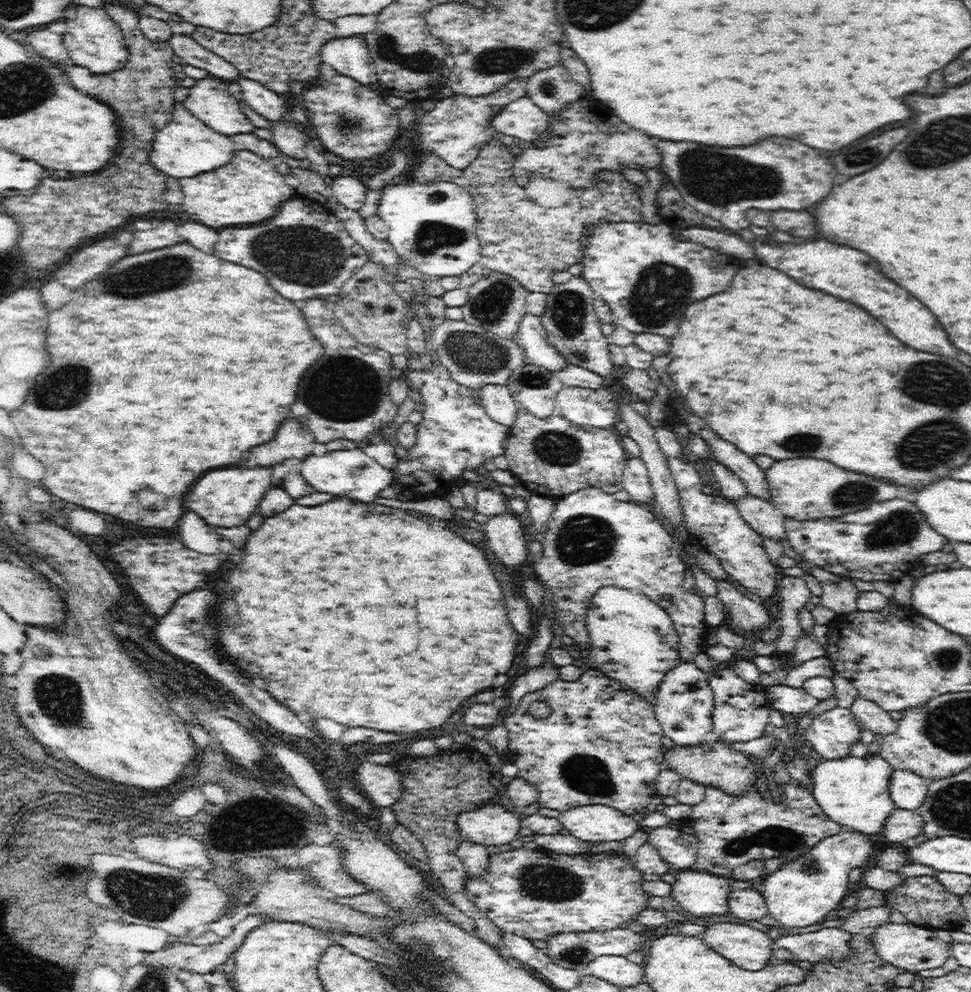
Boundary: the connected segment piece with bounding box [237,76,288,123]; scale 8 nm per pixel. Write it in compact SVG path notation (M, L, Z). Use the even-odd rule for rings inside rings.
M242 76L237 81L240 82L243 101L250 108L273 123L281 120L282 115L287 111L288 104L280 94L268 89L258 81Z

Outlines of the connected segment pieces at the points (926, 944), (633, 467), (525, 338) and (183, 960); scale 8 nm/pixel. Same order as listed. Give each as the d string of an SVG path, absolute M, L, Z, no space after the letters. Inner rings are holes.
M884 924L876 926L874 945L882 961L889 965L898 966L905 972L917 973L920 970L932 970L944 965L951 957L950 946L942 938L939 938L936 930L924 929L917 924Z
M629 456L623 473L623 489L630 494L631 500L640 504L646 502L654 509L654 491L645 463L638 456Z
M527 313L518 326L516 341L523 348L527 362L554 373L569 365L568 360L558 353L558 349L548 344L541 317Z
M259 914L248 915L234 927L230 936L222 938L218 943L204 947L188 940L176 942L158 951L146 953L141 964L162 968L176 966L179 970L190 970L205 975L215 966L224 963L231 953L242 946L246 936L266 921L267 918Z

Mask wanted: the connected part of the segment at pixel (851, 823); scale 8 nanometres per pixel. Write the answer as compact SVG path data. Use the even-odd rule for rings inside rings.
M875 748L863 757L824 759L811 772L813 797L834 822L847 830L874 836L884 832L884 824L895 809L888 790L893 771Z

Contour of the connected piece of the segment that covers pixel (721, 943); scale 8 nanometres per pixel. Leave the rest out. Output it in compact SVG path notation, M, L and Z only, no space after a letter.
M731 922L706 924L706 928L700 938L735 966L758 971L768 965L775 943L766 932Z

